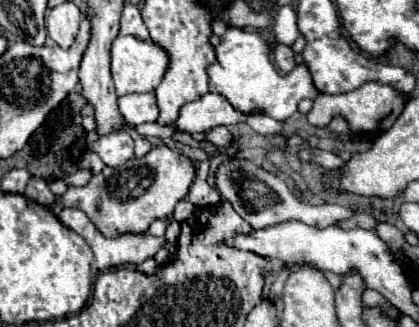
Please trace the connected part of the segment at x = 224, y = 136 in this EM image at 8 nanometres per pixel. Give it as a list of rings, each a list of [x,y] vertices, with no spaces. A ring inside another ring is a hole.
[[[215,126],[215,128],[207,130],[207,132],[203,132],[203,136],[205,136],[207,142],[211,142],[211,144],[215,144],[215,146],[225,146],[225,148],[227,148],[227,146],[233,142],[231,132],[229,132],[225,126]]]

